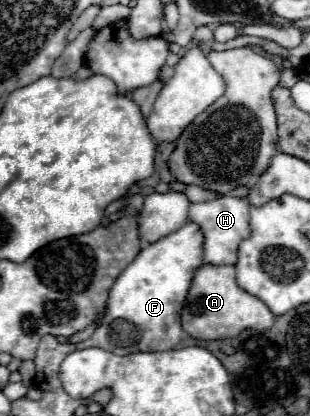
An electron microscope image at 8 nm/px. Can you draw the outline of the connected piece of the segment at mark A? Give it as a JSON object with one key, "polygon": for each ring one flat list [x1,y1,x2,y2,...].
{"polygon":[[202,265,192,279,190,293,182,309,182,329,196,339,230,339,244,329,266,331,274,325,274,315,258,297,246,293,236,283,236,271,230,265]]}

